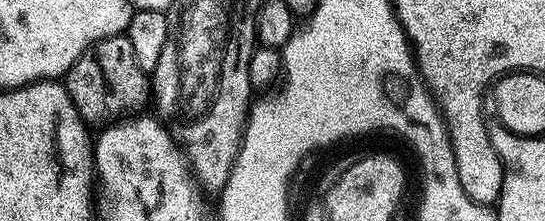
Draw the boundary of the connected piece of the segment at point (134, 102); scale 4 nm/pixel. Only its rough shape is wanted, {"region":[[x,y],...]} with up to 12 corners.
{"region":[[127,34],[92,43],[62,82],[103,124],[150,99]]}

